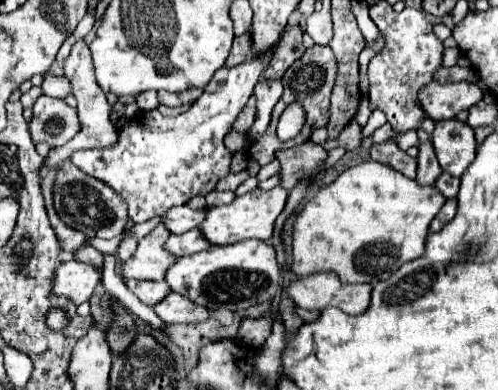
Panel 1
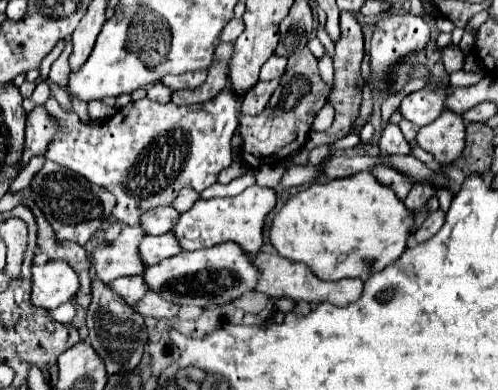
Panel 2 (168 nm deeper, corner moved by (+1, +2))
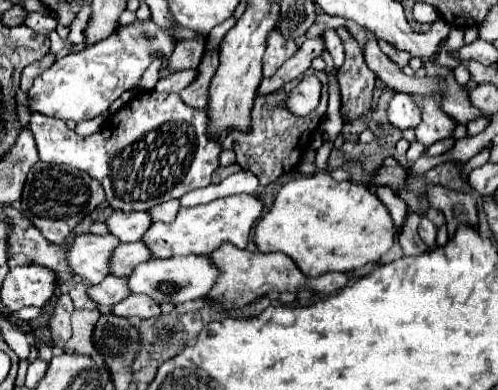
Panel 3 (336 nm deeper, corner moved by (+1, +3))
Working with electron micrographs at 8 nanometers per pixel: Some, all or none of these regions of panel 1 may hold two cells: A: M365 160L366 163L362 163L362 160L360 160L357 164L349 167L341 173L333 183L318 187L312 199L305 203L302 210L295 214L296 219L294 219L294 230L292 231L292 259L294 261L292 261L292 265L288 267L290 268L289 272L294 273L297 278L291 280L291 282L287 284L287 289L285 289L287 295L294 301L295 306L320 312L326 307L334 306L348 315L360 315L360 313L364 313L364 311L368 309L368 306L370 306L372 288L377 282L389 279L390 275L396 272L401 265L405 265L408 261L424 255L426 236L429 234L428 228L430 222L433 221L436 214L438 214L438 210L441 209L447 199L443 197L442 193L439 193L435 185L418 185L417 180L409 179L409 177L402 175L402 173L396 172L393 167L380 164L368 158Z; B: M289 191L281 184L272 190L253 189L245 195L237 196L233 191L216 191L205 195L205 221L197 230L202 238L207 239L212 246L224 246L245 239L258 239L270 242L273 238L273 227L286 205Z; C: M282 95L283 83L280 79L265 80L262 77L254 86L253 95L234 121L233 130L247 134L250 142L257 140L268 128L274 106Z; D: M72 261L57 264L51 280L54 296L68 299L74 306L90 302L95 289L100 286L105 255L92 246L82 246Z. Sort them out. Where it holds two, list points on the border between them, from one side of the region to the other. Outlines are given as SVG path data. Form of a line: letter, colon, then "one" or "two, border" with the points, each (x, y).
A: two, border (297, 277), (309, 275), (312, 272), (332, 271), (342, 282), (368, 282), (372, 286)
B: two, border (236, 196), (228, 203), (207, 206)
C: two, border (253, 94), (256, 99), (256, 112), (247, 133)
D: two, border (74, 259), (88, 262), (100, 272)

